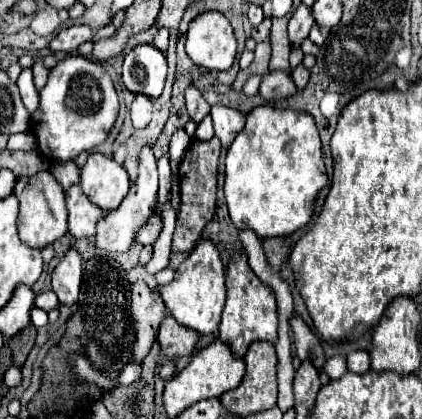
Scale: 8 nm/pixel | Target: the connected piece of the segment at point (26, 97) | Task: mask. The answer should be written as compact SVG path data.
M25 69L19 79L17 79L17 87L19 87L19 93L21 93L21 101L27 109L29 115L35 113L37 105L39 105L39 99L37 99L37 89L33 85L33 77L31 77L31 69Z

